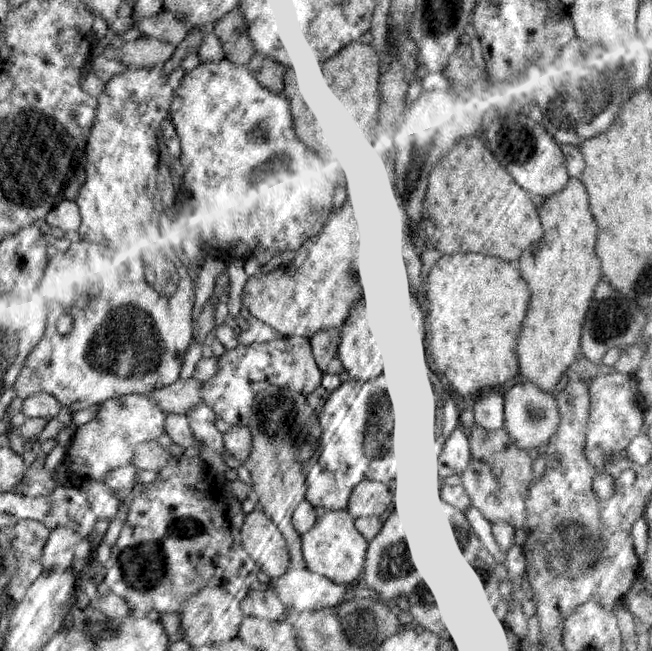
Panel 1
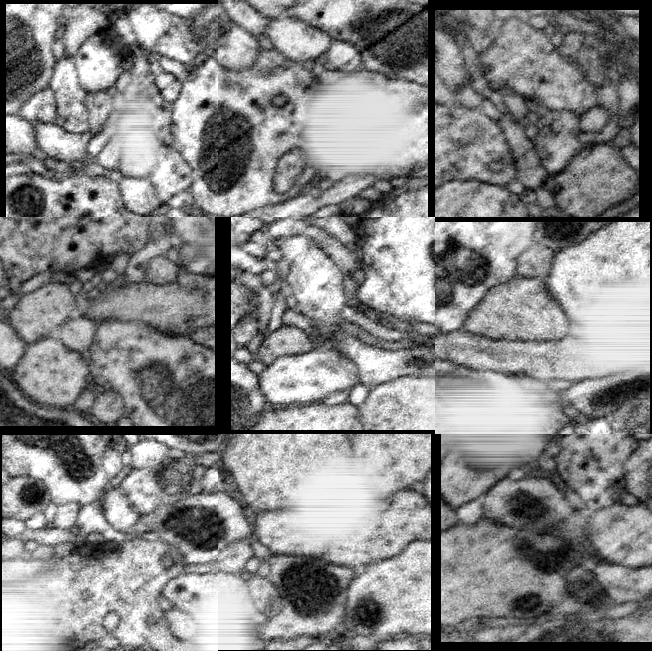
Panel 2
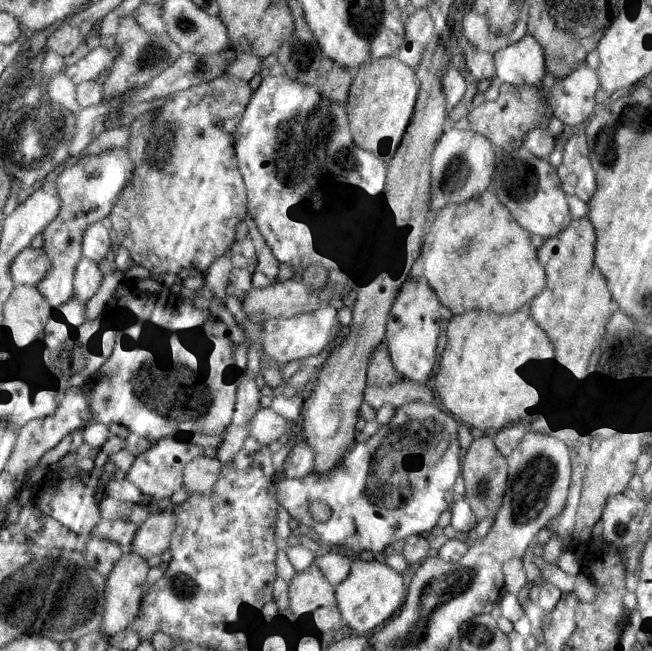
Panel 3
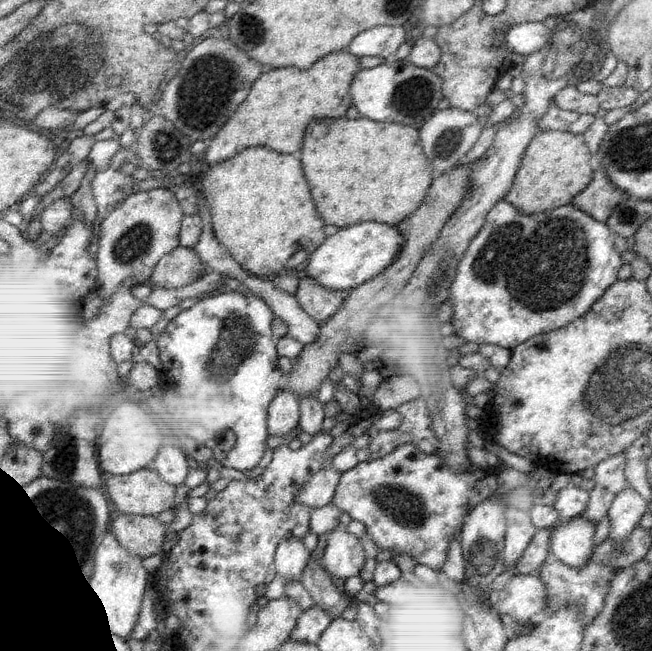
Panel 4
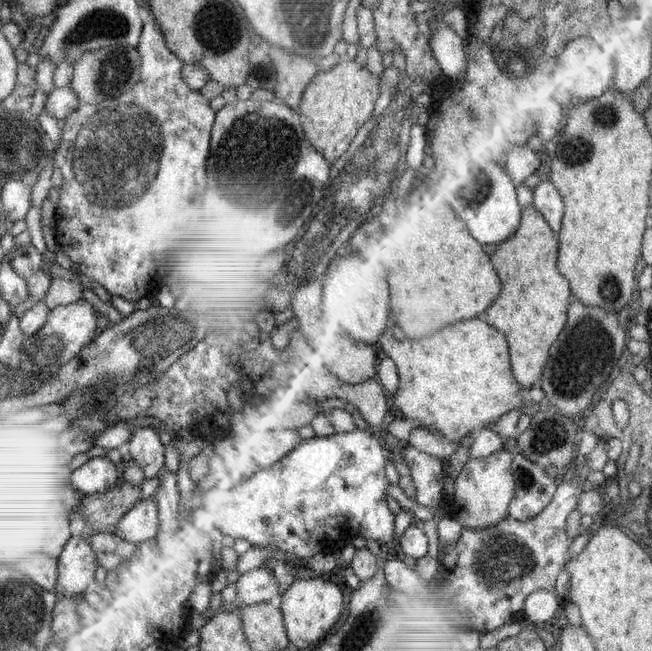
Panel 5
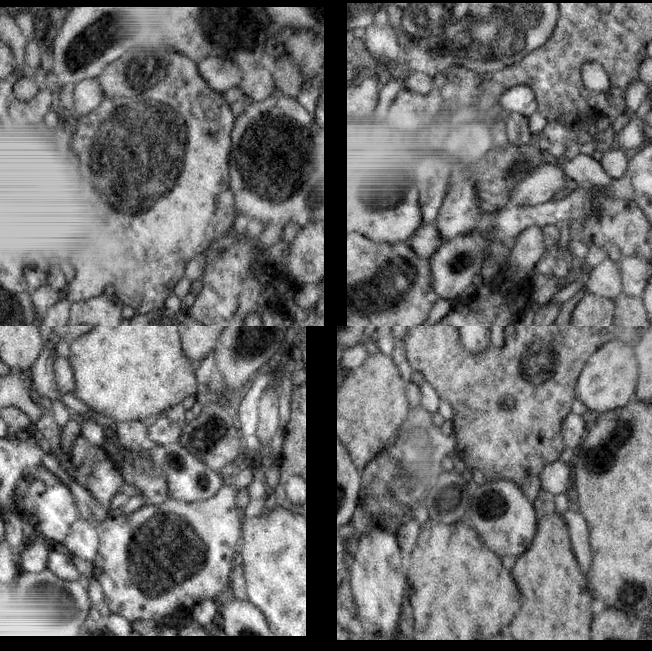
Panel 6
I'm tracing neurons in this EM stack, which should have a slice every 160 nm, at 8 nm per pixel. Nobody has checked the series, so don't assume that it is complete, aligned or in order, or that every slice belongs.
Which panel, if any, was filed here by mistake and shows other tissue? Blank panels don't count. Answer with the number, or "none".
none

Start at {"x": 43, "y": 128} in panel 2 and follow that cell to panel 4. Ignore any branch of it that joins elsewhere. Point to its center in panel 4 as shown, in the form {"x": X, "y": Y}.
{"x": 291, "y": 556}

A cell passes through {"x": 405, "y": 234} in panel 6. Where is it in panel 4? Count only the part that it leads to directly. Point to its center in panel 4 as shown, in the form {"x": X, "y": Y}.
{"x": 345, "y": 646}

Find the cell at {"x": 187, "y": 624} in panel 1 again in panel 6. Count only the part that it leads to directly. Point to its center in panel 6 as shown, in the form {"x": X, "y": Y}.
{"x": 591, "y": 321}

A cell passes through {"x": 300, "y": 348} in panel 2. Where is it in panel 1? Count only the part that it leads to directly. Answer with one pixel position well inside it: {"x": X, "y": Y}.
{"x": 325, "y": 344}

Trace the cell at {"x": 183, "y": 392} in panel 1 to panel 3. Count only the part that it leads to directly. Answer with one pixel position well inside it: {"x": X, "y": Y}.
{"x": 265, "y": 426}

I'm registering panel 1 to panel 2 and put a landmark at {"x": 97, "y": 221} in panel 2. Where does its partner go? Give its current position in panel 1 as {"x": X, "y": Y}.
{"x": 186, "y": 484}

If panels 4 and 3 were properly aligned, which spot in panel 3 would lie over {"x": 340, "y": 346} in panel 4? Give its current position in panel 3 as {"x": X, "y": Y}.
{"x": 342, "y": 366}

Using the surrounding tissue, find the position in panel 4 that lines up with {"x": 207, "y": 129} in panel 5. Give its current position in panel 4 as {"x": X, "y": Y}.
{"x": 603, "y": 287}

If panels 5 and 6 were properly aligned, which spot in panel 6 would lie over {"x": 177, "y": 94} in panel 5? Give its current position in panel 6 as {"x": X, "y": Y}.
{"x": 194, "y": 97}

